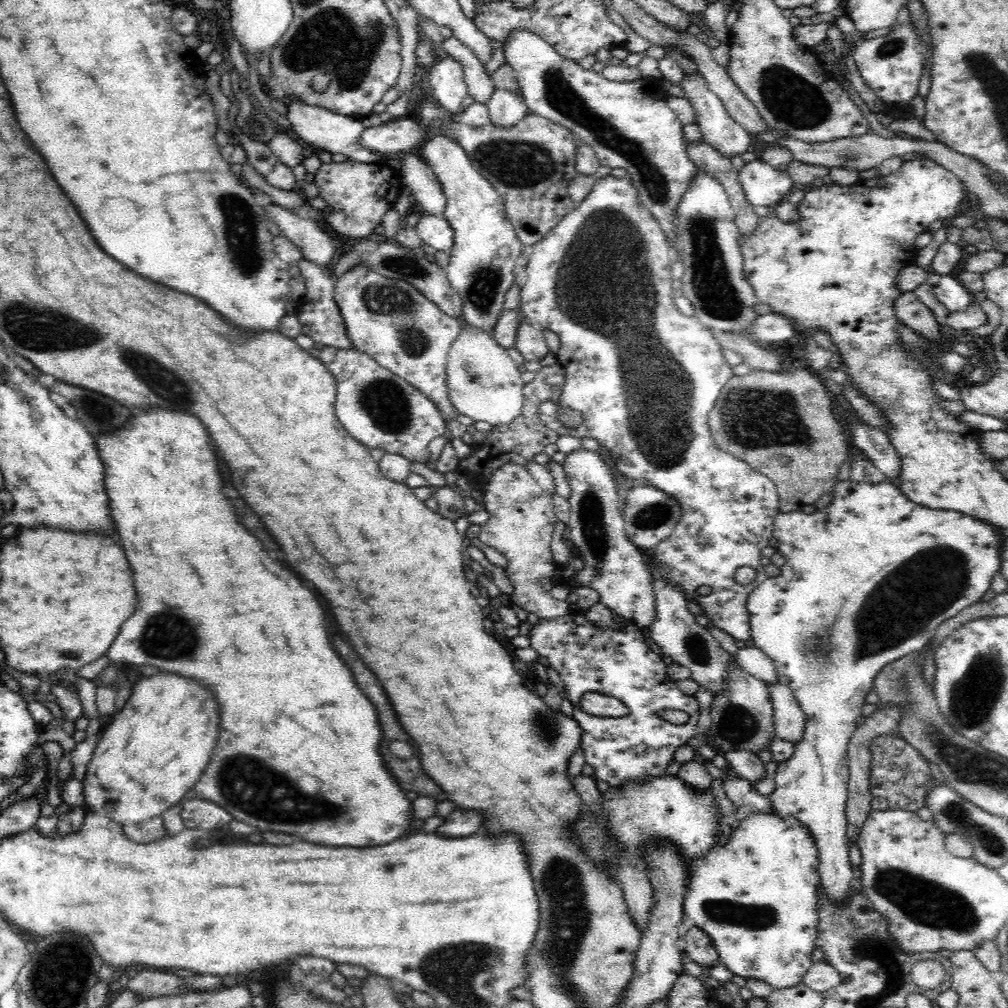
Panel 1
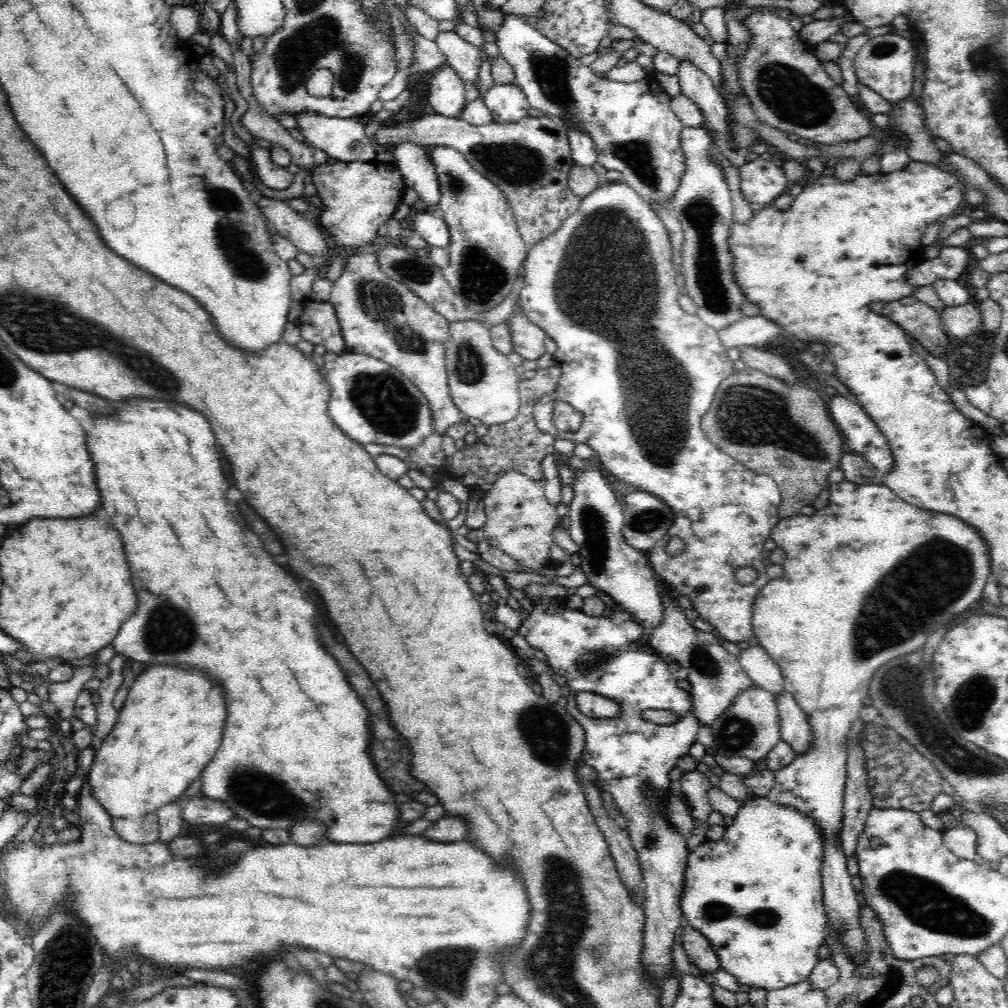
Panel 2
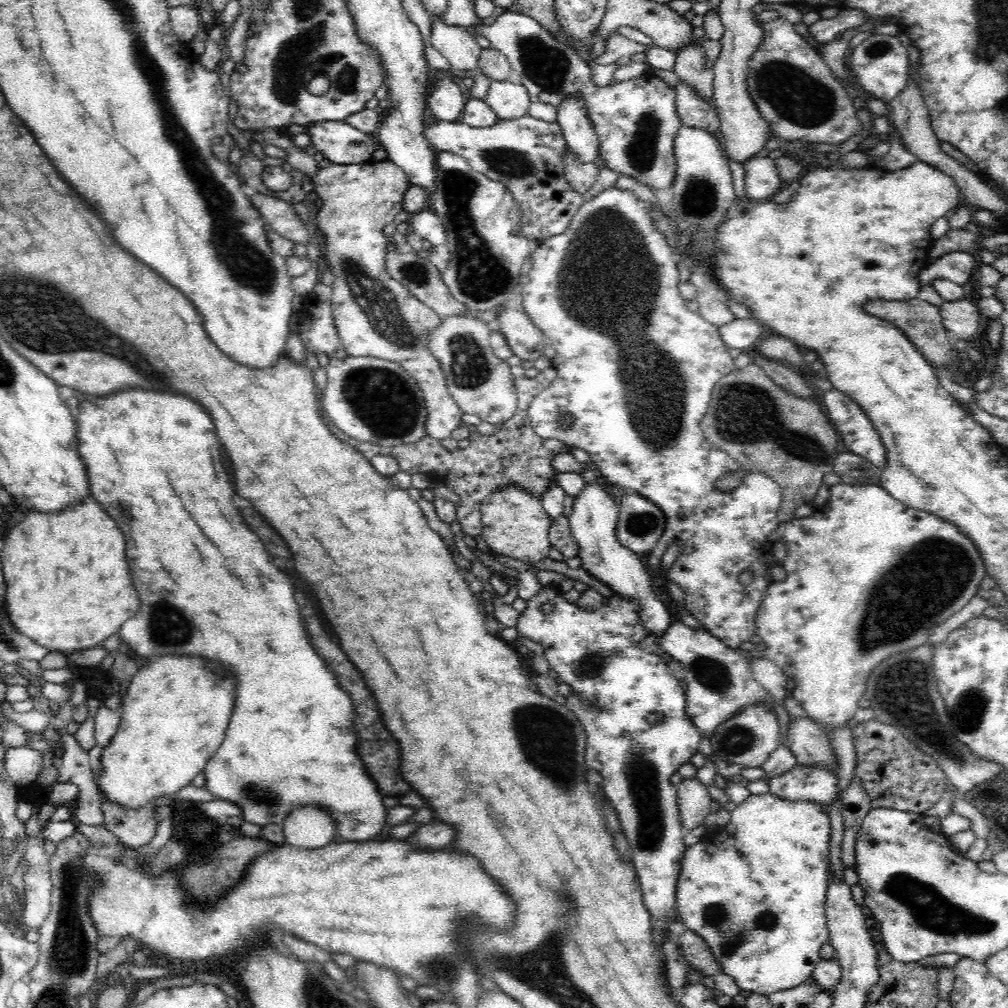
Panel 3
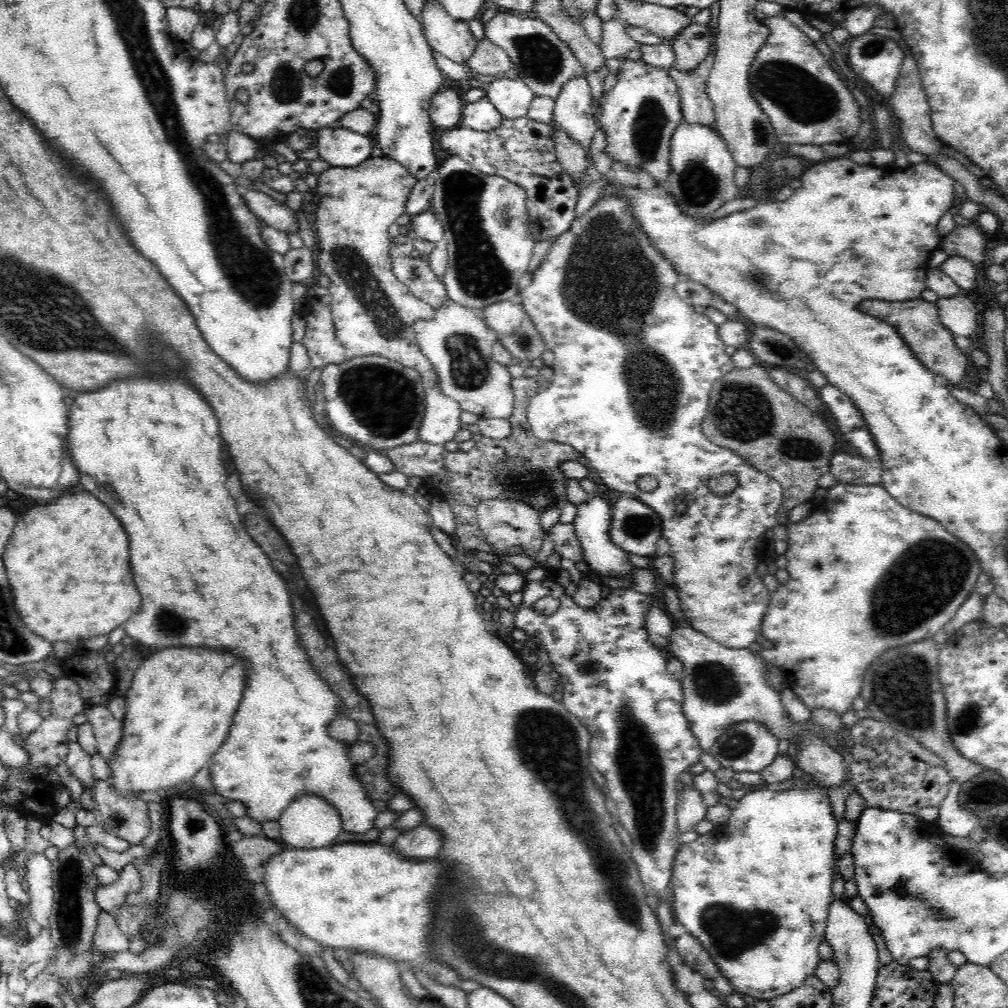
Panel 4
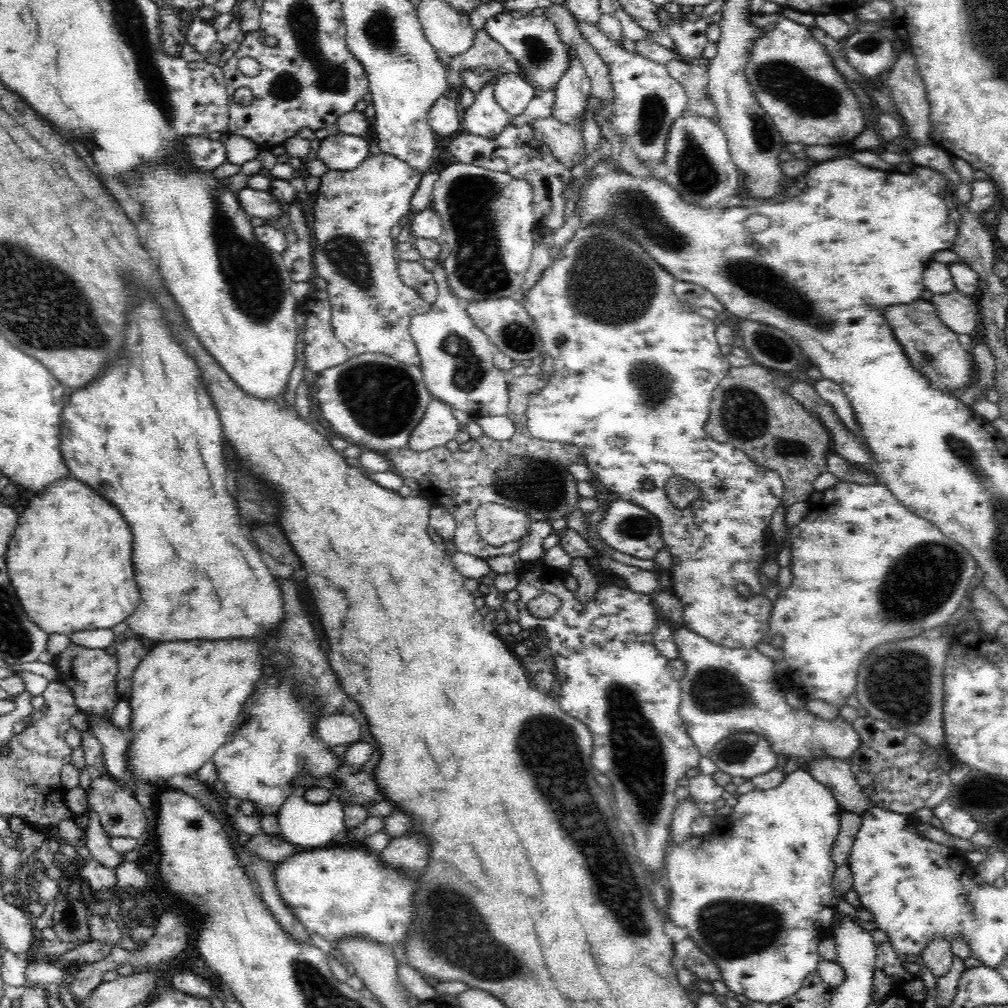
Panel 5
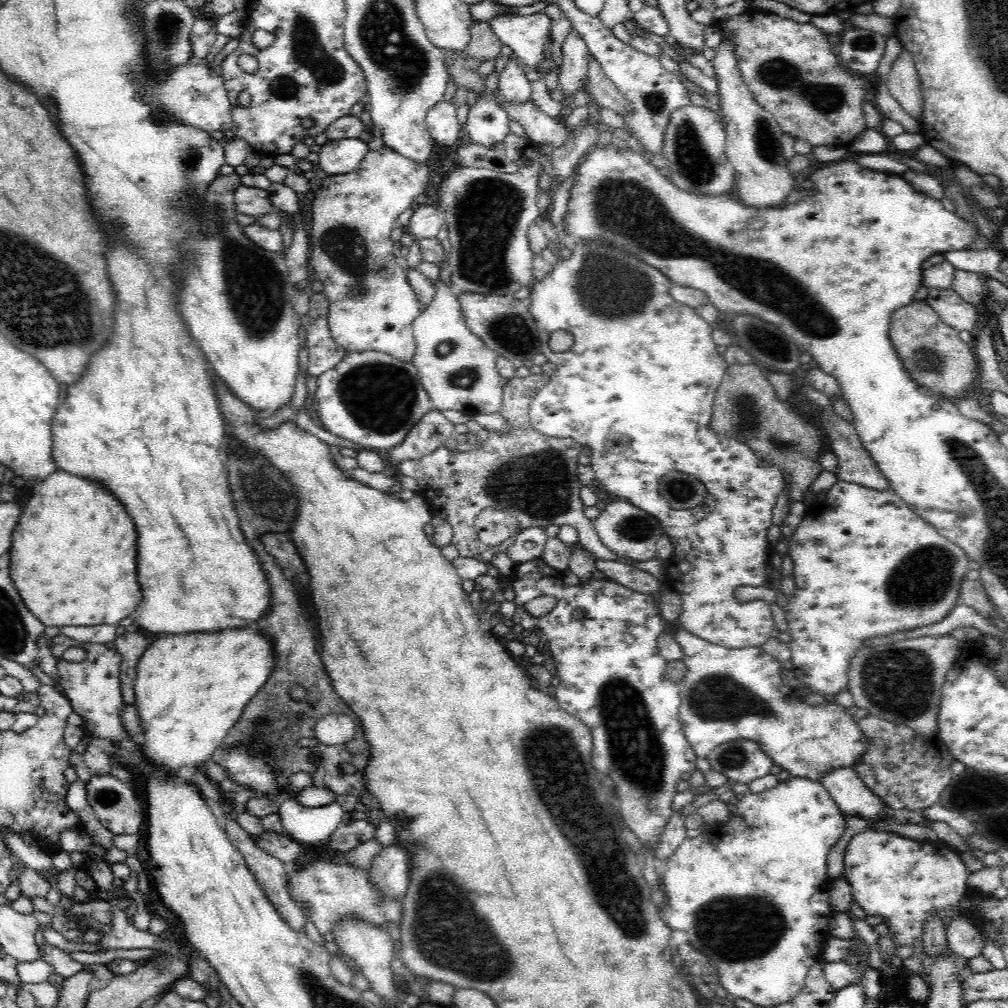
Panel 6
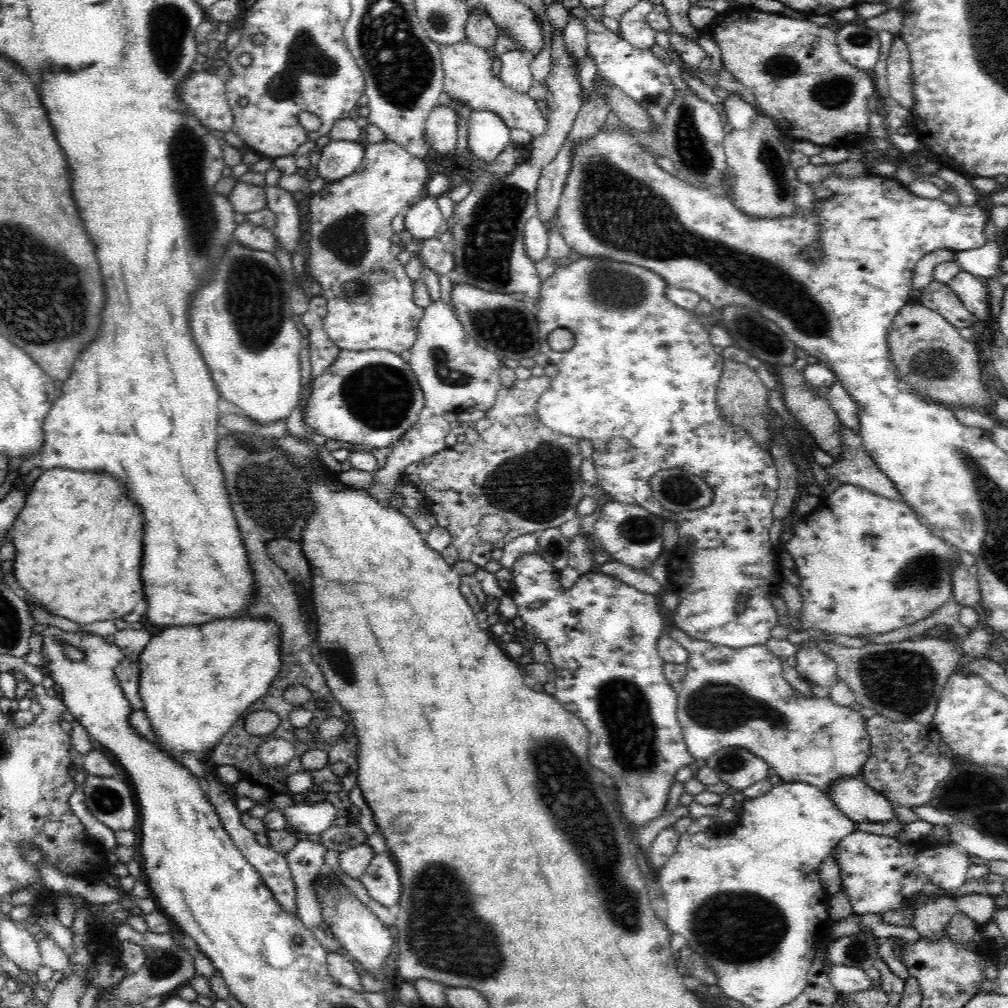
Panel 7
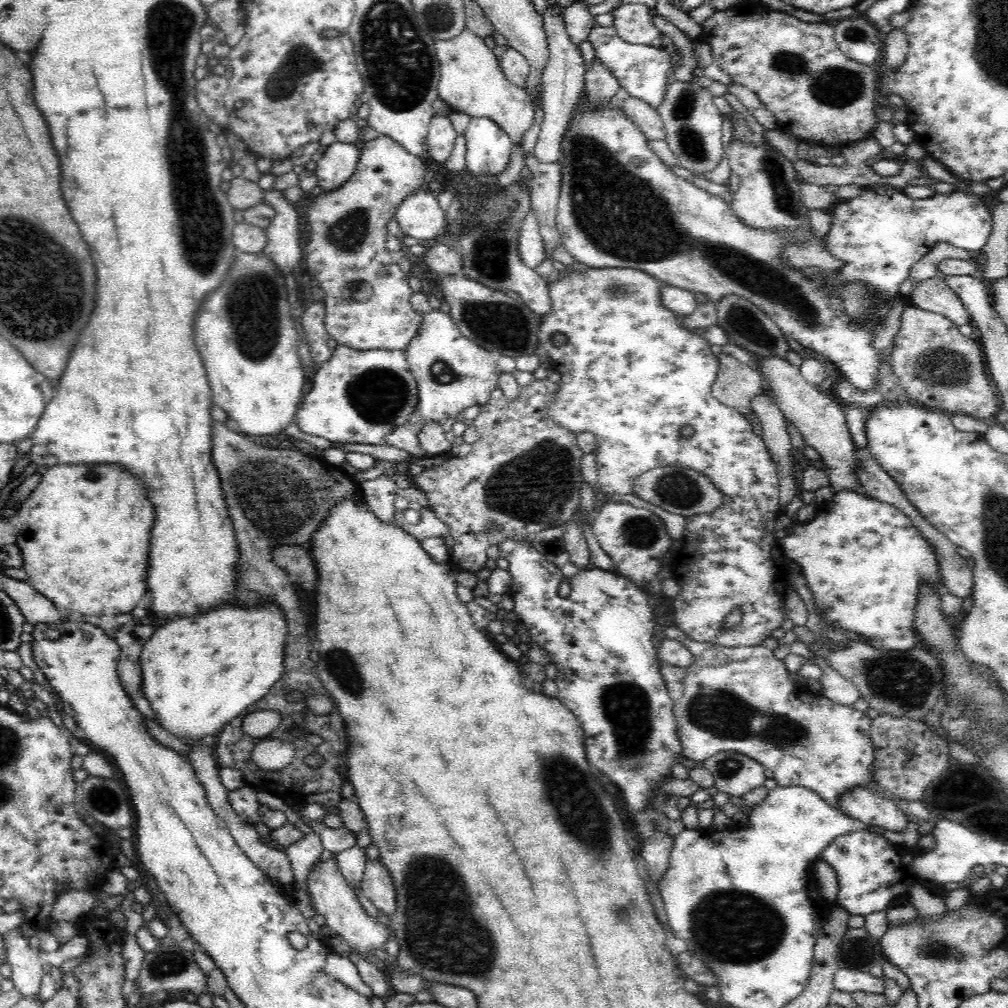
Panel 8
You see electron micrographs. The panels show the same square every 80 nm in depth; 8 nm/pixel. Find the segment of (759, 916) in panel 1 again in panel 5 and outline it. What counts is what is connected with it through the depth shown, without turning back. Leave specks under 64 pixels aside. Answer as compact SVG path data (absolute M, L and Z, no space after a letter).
M800 769L788 775L784 782L776 788L754 789L746 794L736 795L732 807L732 812L720 819L720 826L712 828L707 834L696 835L682 842L682 844L670 848L665 860L667 876L671 884L665 915L676 926L687 928L689 937L716 963L716 970L721 975L721 980L729 988L730 995L744 994L748 999L764 1002L768 1006L798 992L802 988L806 976L817 970L818 962L821 959L819 944L824 938L828 938L836 911L832 892L836 866L834 866L831 854L834 842L836 842L840 832L840 813L842 810L830 788L818 782L807 771Z

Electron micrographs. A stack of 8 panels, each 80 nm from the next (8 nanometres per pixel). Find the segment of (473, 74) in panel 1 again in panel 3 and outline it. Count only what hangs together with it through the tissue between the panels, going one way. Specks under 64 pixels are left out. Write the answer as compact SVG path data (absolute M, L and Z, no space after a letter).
M435 15L429 42L449 60L452 70L477 70L481 47L474 36L468 34L467 27L444 24L442 17Z

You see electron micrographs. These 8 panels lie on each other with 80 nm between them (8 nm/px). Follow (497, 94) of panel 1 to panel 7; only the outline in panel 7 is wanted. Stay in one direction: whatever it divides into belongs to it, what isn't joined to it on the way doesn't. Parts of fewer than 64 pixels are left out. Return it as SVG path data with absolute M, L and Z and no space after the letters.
M514 49L500 55L501 71L499 78L504 86L528 94L532 88L532 72L530 71L531 59L525 53Z

